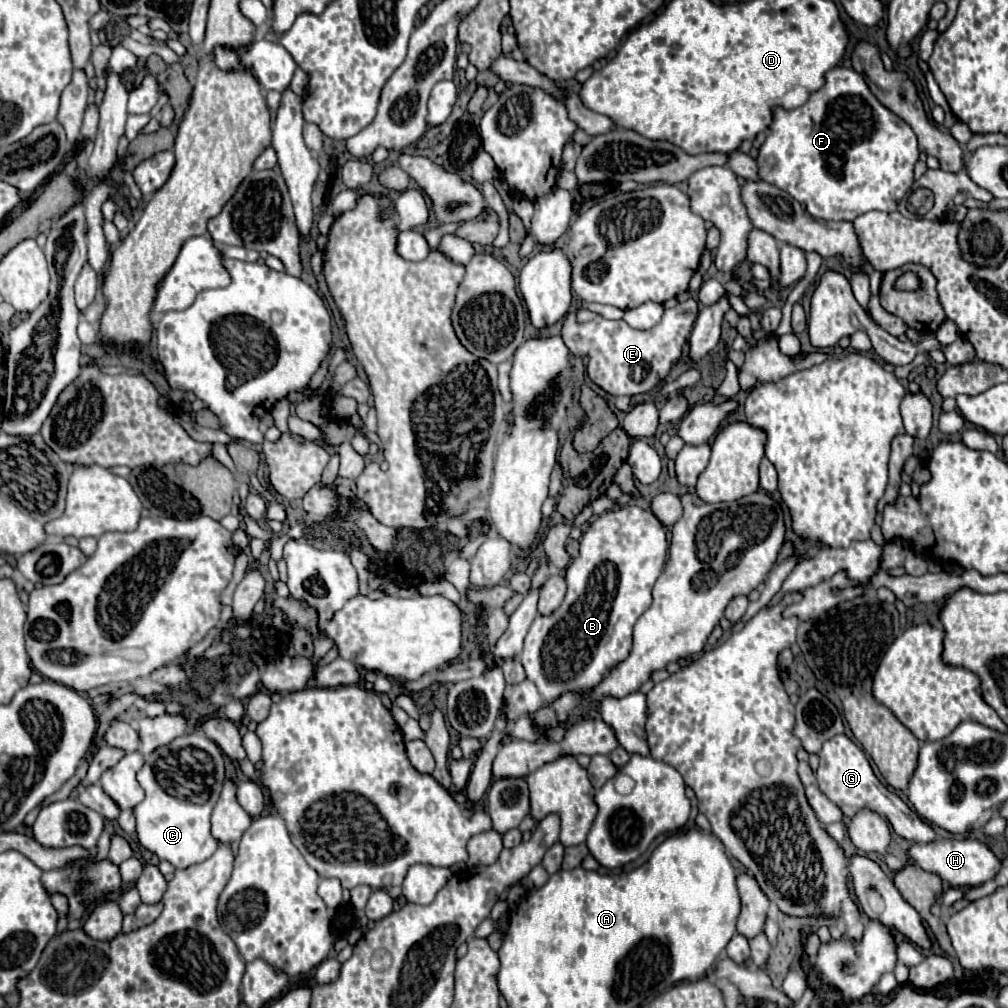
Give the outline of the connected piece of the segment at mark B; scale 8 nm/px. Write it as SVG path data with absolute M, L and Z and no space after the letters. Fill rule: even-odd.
M639 506L615 508L599 516L581 536L581 552L567 566L567 596L551 616L537 616L531 624L519 660L527 678L539 688L547 704L553 704L565 692L587 694L593 690L631 650L633 624L651 606L651 590L665 566L667 532L651 510Z

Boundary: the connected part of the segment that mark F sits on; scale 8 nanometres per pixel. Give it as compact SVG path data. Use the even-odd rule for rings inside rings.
M837 66L825 74L825 84L811 92L803 106L795 110L773 108L769 134L759 148L757 172L761 180L785 190L797 202L805 204L813 218L853 222L857 216L871 210L893 212L903 194L913 186L913 166L917 160L919 148L911 126L891 114L891 110L867 90L861 74Z

